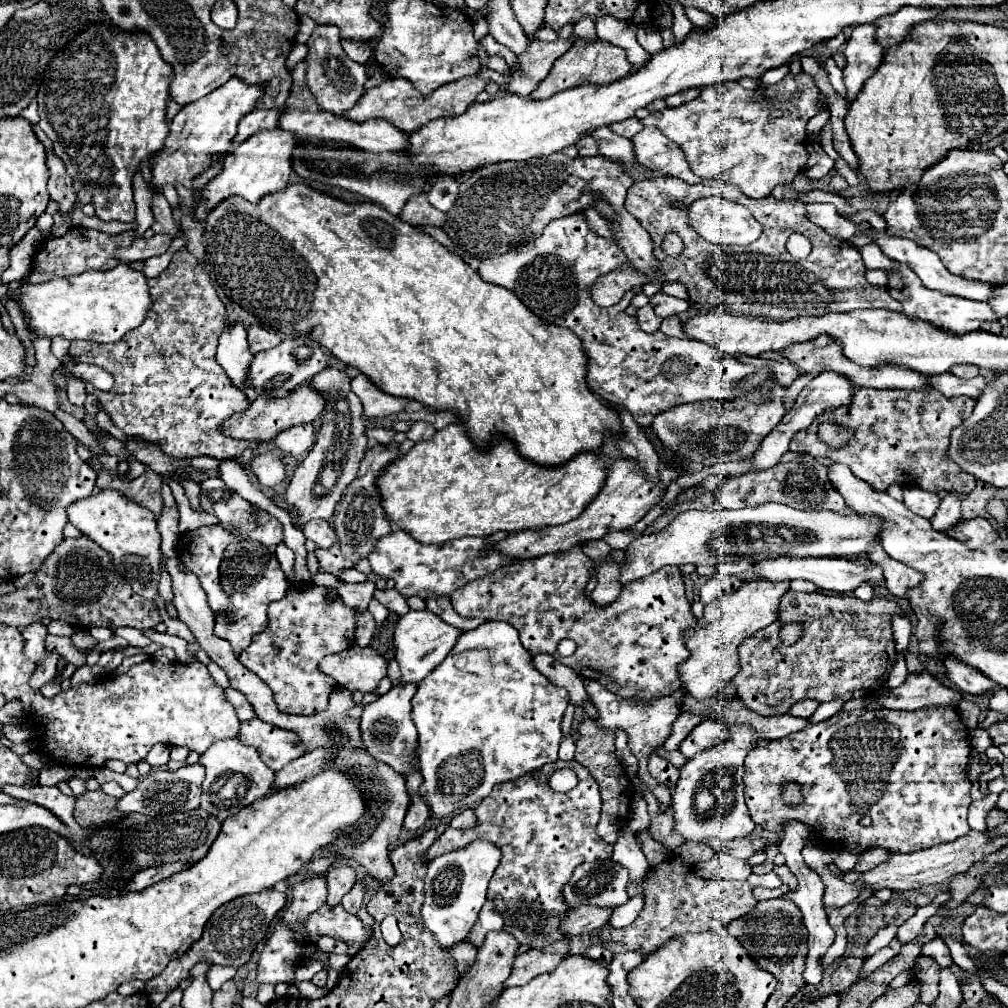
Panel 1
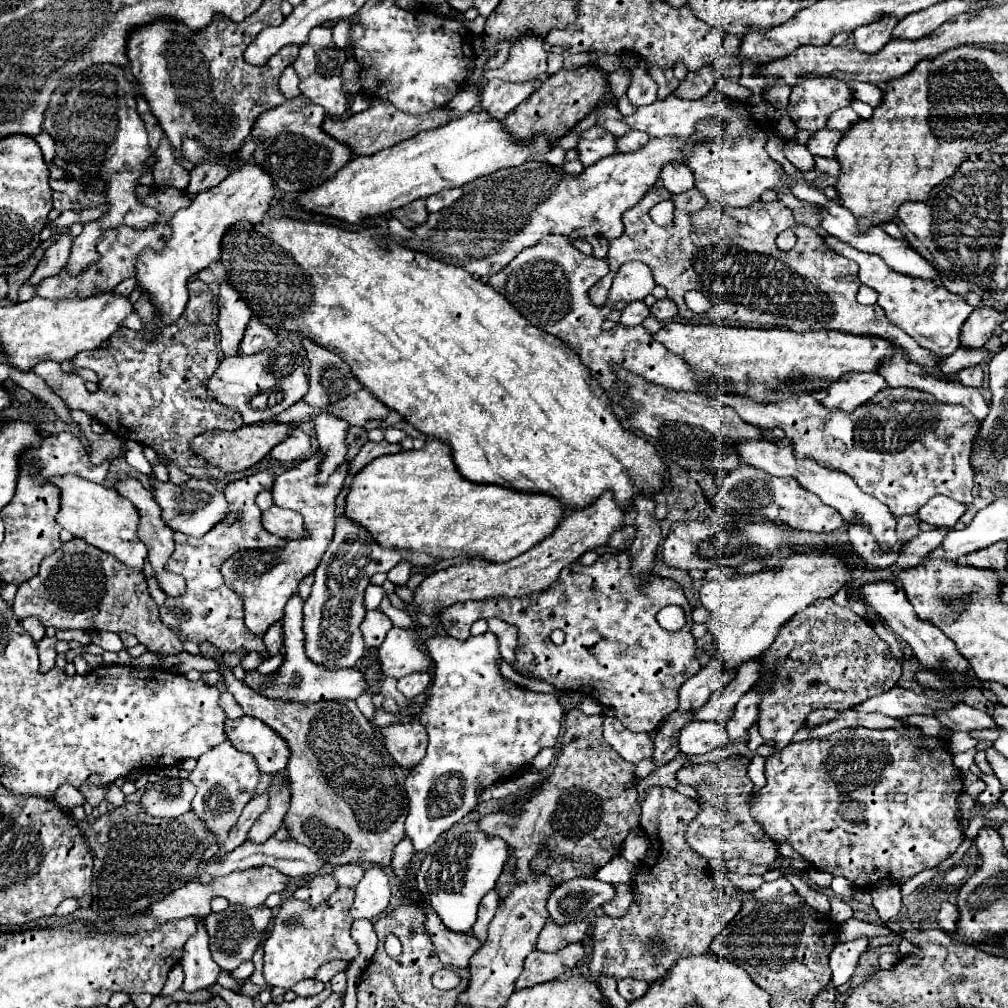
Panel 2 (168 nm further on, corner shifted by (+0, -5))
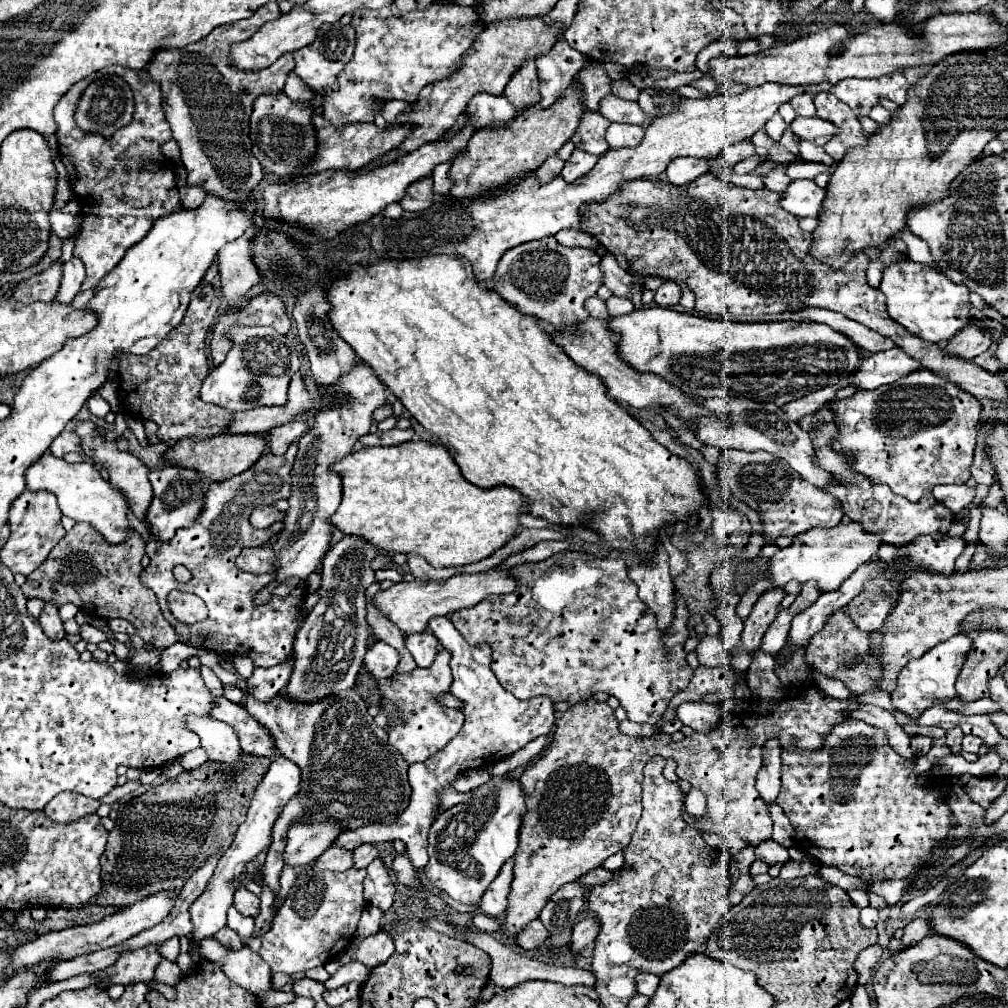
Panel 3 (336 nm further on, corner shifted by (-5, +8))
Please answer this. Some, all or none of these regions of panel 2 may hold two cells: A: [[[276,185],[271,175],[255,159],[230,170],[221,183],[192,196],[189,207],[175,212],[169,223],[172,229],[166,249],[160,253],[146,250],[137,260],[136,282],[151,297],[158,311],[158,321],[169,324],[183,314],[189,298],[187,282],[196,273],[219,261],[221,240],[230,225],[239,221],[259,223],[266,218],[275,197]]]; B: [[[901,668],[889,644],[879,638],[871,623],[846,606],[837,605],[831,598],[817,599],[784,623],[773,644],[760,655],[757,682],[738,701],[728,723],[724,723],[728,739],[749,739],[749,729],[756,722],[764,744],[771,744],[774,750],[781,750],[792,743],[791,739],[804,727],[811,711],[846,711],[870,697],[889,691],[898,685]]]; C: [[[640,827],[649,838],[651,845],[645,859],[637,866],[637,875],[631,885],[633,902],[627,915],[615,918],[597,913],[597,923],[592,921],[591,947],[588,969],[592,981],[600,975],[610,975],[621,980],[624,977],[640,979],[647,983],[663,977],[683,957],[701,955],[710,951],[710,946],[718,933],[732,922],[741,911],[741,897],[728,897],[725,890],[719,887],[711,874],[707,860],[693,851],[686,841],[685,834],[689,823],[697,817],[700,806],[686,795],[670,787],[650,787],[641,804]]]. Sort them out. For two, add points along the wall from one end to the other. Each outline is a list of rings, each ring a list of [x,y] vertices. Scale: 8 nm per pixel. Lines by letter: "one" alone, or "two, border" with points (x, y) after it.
A: one
B: two, border (753, 689), (758, 694), (756, 722)
C: one

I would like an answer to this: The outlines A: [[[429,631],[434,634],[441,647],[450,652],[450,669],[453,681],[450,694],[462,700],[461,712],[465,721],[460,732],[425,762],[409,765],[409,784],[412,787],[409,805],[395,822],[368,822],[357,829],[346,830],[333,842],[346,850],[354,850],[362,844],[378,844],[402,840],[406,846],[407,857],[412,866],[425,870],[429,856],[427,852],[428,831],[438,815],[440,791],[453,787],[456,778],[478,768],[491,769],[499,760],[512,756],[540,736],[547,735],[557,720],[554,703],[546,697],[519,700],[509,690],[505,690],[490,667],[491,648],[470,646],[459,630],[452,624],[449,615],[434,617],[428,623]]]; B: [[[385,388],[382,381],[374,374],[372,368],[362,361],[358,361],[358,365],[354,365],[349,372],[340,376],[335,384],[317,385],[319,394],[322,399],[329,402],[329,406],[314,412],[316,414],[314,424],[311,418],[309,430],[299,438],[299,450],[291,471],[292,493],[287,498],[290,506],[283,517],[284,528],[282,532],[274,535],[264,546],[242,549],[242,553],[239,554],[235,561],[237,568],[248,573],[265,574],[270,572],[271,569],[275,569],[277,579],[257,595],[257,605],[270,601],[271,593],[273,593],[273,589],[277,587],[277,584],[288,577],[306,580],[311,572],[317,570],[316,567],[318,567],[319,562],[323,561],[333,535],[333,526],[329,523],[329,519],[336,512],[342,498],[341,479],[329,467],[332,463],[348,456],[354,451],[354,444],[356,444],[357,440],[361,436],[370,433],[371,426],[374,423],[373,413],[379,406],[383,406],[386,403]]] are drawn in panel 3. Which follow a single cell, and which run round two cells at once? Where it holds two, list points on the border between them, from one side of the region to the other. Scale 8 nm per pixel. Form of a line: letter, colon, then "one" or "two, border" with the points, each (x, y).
A: one
B: one

